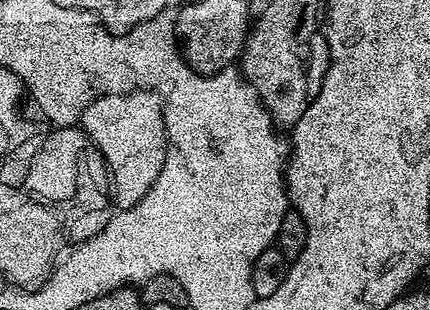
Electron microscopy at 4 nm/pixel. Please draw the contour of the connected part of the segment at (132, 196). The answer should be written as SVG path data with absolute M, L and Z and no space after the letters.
M151 89L107 93L83 109L79 125L105 161L112 204L120 212L136 206L156 182L167 154L167 130L159 93Z

